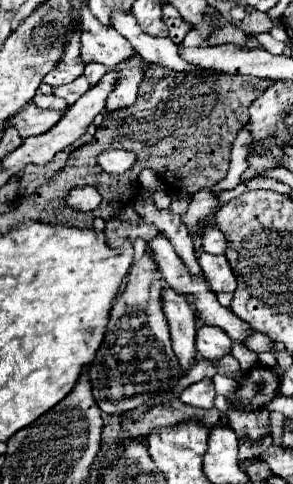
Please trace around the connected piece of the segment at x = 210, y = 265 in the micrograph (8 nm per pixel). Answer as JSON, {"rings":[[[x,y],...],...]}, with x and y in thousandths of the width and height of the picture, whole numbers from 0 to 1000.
{"rings":[[[683,521],[676,545],[683,545],[724,603],[799,603],[805,599],[805,574],[765,529]]]}

